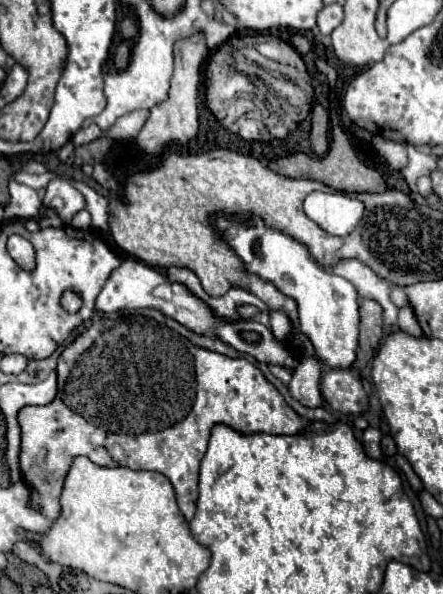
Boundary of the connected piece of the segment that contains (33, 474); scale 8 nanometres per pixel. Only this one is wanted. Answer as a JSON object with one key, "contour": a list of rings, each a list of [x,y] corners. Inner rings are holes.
{"contour":[[[128,316],[116,324],[94,322],[72,344],[68,344],[58,358],[58,396],[44,406],[24,406],[18,412],[22,430],[20,472],[28,488],[28,504],[54,520],[60,514],[58,496],[64,474],[74,456],[88,456],[100,466],[114,466],[110,456],[112,446],[122,446],[128,454],[124,464],[132,470],[162,472],[174,486],[178,506],[186,520],[194,516],[198,500],[198,468],[206,454],[206,444],[214,424],[222,422],[242,434],[298,434],[304,430],[302,420],[280,396],[280,392],[264,378],[264,374],[246,358],[228,358],[224,354],[194,346],[188,338],[160,326],[152,318]]]}

